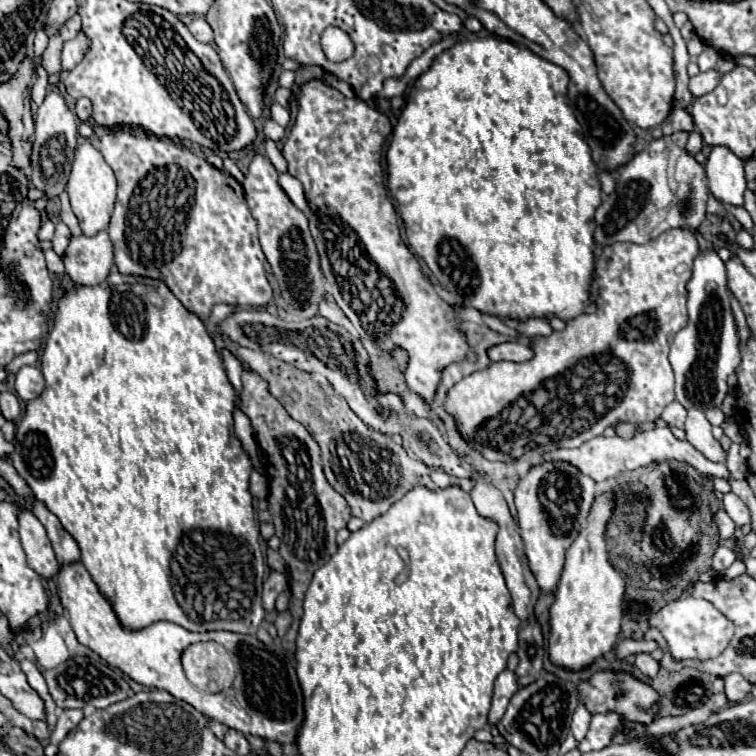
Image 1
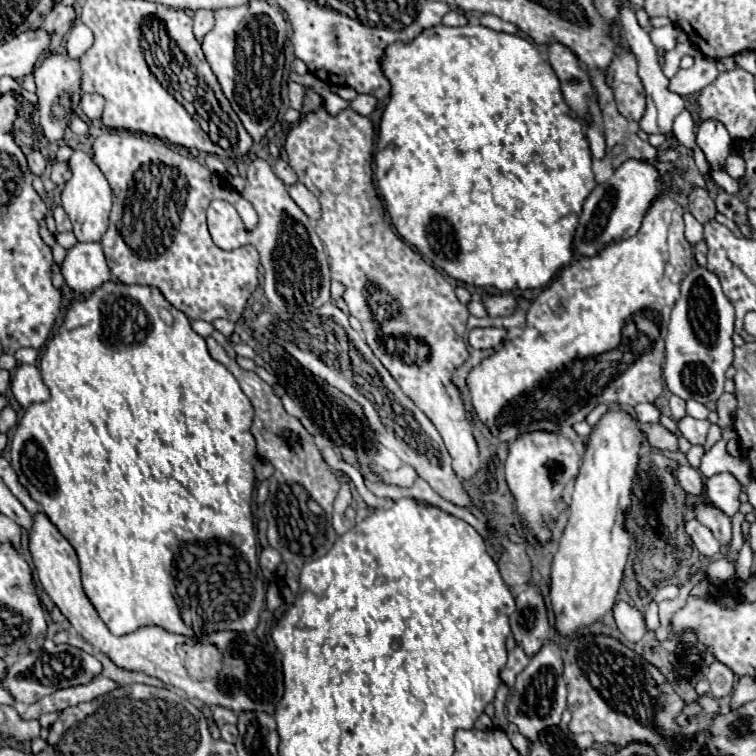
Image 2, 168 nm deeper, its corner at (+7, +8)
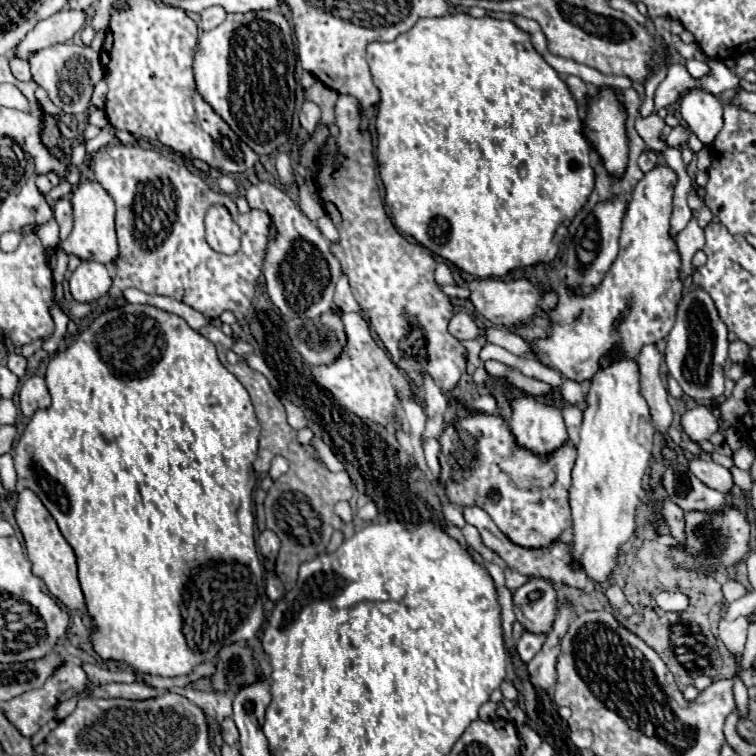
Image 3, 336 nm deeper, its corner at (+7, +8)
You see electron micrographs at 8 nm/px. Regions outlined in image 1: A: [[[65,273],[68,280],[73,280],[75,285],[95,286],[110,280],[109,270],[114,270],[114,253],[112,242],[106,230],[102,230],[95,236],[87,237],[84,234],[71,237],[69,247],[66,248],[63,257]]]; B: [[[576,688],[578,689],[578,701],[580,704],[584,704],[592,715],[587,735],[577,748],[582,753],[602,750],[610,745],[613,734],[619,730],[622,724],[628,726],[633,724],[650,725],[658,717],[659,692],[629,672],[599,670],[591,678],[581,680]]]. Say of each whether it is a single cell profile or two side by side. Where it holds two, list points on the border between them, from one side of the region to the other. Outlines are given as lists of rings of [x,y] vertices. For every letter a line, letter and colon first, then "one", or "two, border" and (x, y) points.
A: one
B: two, border (592, 715), (597, 712), (605, 713), (612, 711), (620, 717), (623, 723)

